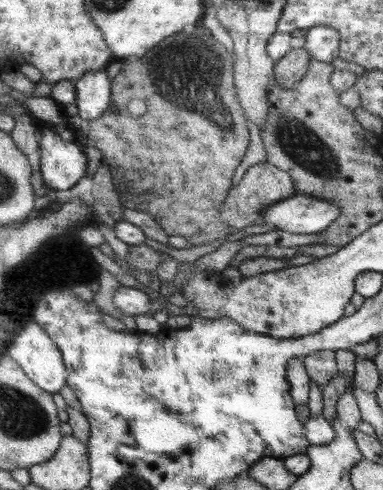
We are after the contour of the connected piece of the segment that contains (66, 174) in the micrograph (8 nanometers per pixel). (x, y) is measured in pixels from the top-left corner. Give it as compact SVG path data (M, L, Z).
M44 126L40 140L40 170L46 187L70 190L85 176L88 157L67 131Z

